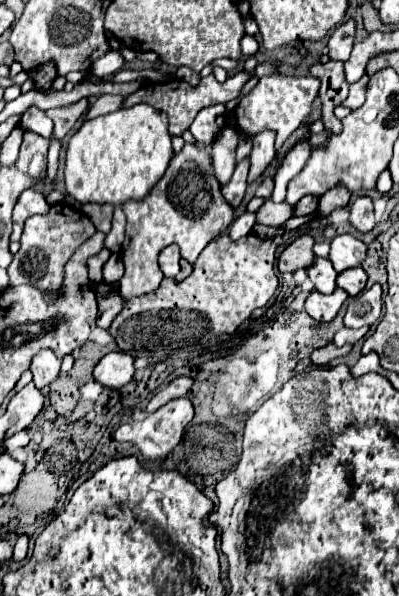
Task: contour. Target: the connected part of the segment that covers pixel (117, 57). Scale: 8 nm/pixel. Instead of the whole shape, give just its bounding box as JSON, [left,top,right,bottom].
[92,44,126,78]

